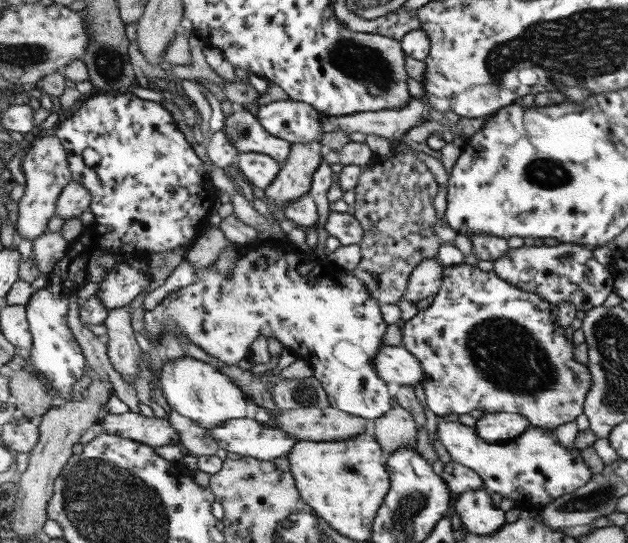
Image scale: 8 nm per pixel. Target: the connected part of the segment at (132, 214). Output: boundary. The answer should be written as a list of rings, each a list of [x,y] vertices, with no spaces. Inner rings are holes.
[[[123,92],[123,94],[98,93],[98,95],[85,98],[79,108],[77,108],[71,116],[67,116],[66,119],[58,123],[54,129],[54,134],[60,138],[60,141],[63,143],[63,146],[68,152],[69,164],[71,166],[71,171],[73,171],[73,179],[81,183],[81,185],[84,185],[85,188],[88,188],[88,191],[91,193],[92,201],[90,211],[94,215],[94,223],[91,226],[84,228],[79,237],[71,240],[65,256],[57,262],[52,272],[45,276],[45,278],[40,282],[40,289],[35,292],[35,294],[32,294],[31,300],[27,303],[26,307],[28,310],[29,325],[34,336],[34,345],[29,351],[27,358],[32,362],[32,365],[35,366],[37,370],[45,375],[47,380],[51,382],[51,385],[56,388],[62,398],[65,398],[67,401],[71,401],[77,396],[80,386],[86,380],[85,366],[87,365],[82,346],[76,339],[68,321],[71,297],[76,296],[77,292],[79,292],[83,286],[87,286],[87,284],[102,282],[102,280],[104,280],[104,278],[108,276],[113,269],[118,268],[121,264],[131,264],[133,260],[138,259],[147,261],[149,260],[149,254],[153,254],[153,252],[177,250],[177,248],[184,248],[184,246],[188,246],[190,242],[194,242],[194,238],[206,230],[206,224],[209,223],[209,215],[212,213],[211,210],[213,210],[215,202],[219,200],[219,192],[213,188],[211,176],[207,174],[205,164],[203,164],[201,158],[197,156],[197,152],[193,150],[193,146],[187,142],[185,134],[179,130],[177,124],[173,121],[173,116],[171,116],[171,114],[169,114],[169,112],[167,112],[167,110],[165,110],[159,102],[151,102],[151,100],[137,98],[137,96],[131,92]],[[87,148],[92,148],[100,155],[98,163],[95,163],[94,166],[87,166],[87,164],[83,163],[83,158],[81,156],[83,156],[83,152],[85,152]]]

